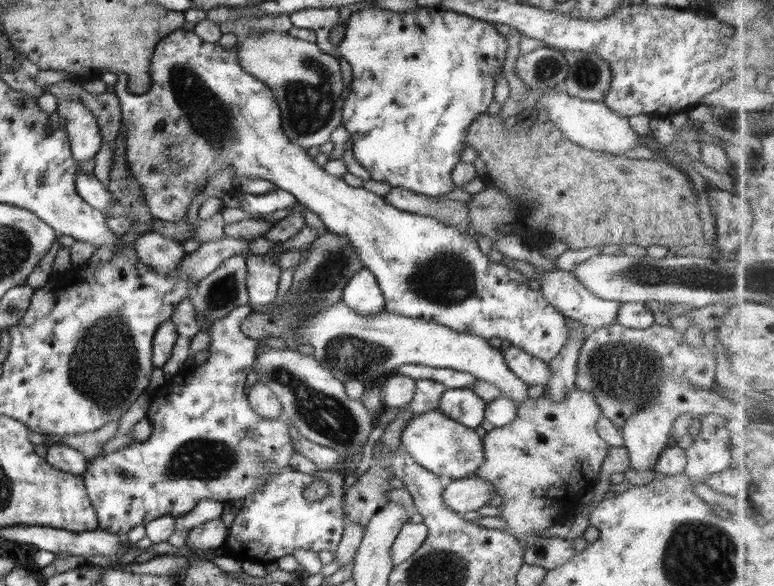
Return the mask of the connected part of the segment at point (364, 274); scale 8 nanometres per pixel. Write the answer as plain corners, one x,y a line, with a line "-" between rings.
362,267
343,287
341,300
356,314
371,316
385,310
384,295
376,277
366,267

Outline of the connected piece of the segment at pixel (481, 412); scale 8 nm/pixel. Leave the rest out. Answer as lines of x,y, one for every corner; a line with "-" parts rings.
448,389
438,401
437,410
448,418
475,429
485,418
487,402
470,389

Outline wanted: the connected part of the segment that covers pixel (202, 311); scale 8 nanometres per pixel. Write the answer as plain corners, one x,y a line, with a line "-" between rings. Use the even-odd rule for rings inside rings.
244,255
226,258
224,262
212,274
203,278
196,286
189,290
188,298
195,308
195,320
201,326
202,331
208,330
208,326
215,320
226,316
237,306
249,304
249,294
245,281
247,275
247,263

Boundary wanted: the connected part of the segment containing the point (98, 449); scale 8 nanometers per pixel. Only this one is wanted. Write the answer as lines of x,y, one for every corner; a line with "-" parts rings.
113,420
99,428
98,430
70,436
55,436
46,434
46,446
55,444
67,444
78,450
84,455
87,468
90,468
91,462
103,454
103,444
106,444
111,438
114,438
119,427
119,420

